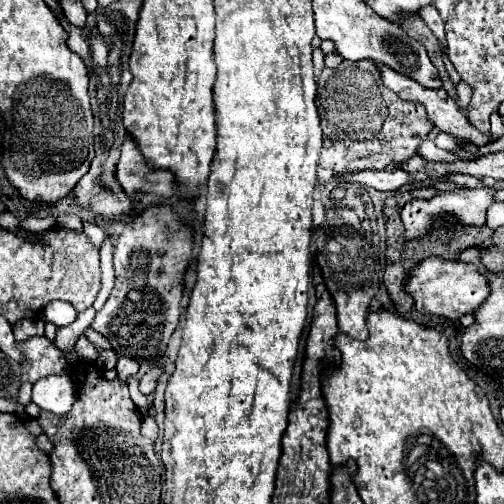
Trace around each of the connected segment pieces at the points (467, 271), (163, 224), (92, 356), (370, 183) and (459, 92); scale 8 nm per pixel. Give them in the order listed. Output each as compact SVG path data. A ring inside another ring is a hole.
M430 256L418 264L406 282L406 290L414 298L414 308L422 314L446 316L450 320L460 320L466 314L474 314L480 304L488 298L488 278L474 264L466 264L462 260L448 260L442 256Z
M148 206L140 216L126 224L124 232L120 234L116 248L114 248L114 290L106 300L104 308L96 314L92 328L102 336L110 332L118 334L118 352L140 362L148 362L158 354L164 354L172 332L176 330L180 318L180 300L182 300L182 280L186 266L194 260L194 246L192 246L192 232L184 226L182 218L166 206Z
M84 334L77 340L74 350L78 353L80 360L88 360L88 362L96 360L96 350L94 350L94 346L90 346L90 342Z
M394 168L394 170L380 170L380 172L372 172L372 170L364 170L364 172L356 172L356 174L348 174L342 176L348 182L358 182L366 188L376 188L376 190L396 190L402 184L406 184L410 180L408 172L404 172L402 168Z
M464 82L456 84L456 104L460 110L464 110L470 102L470 86L466 86Z

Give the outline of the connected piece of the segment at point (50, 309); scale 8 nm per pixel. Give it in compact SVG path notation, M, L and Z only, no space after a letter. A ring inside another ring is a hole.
M52 300L52 304L44 306L42 316L44 316L46 320L54 322L56 326L66 326L66 324L74 322L77 318L77 313L72 304L68 304L68 302L64 302L64 300Z

